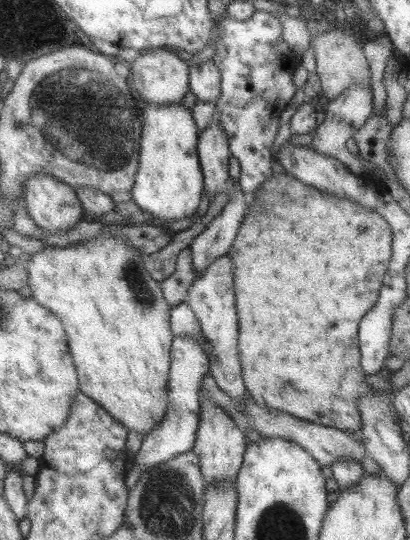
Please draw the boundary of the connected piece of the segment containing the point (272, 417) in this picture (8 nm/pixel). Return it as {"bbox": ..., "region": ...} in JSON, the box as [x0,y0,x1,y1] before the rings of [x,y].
{"bbox":[199,371,366,468],"region":[[[207,371],[204,375],[199,390],[200,396],[211,400],[211,403],[223,408],[225,413],[232,417],[232,420],[238,425],[238,428],[245,434],[246,431],[257,430],[262,437],[283,438],[290,440],[301,446],[310,456],[318,462],[322,468],[332,465],[332,462],[338,462],[345,458],[351,458],[356,462],[366,456],[366,449],[361,440],[354,440],[350,432],[338,430],[329,426],[322,426],[313,422],[308,422],[296,418],[291,414],[280,412],[279,410],[268,410],[264,406],[258,406],[251,398],[245,397],[243,404],[233,404],[233,402],[222,392],[214,382],[212,375]]]}

